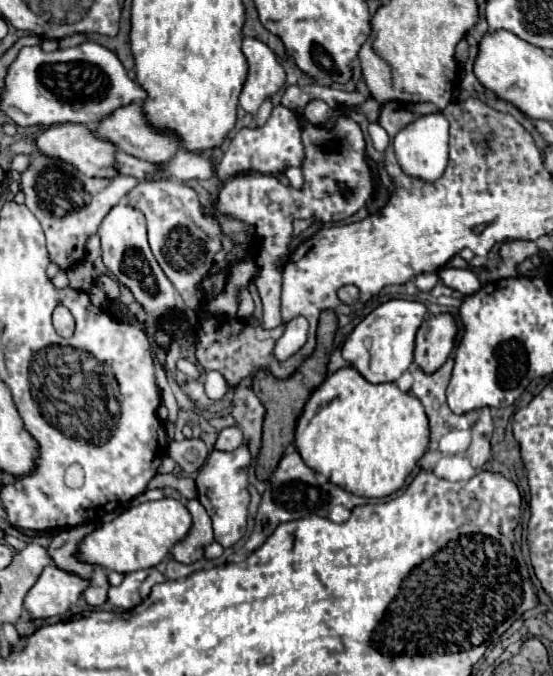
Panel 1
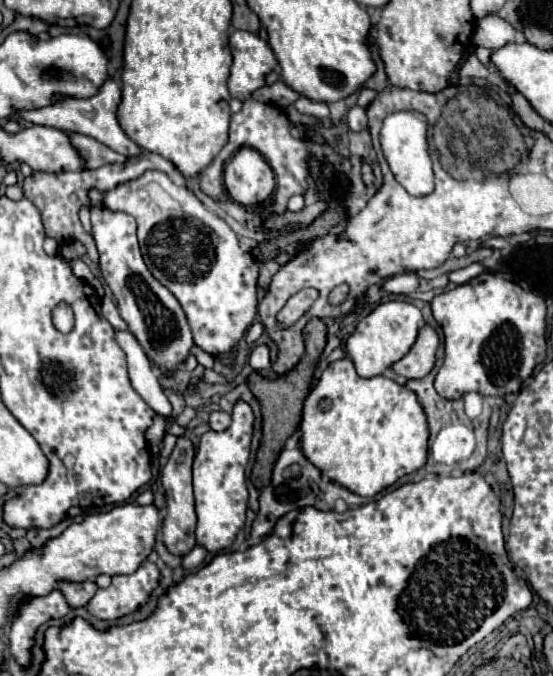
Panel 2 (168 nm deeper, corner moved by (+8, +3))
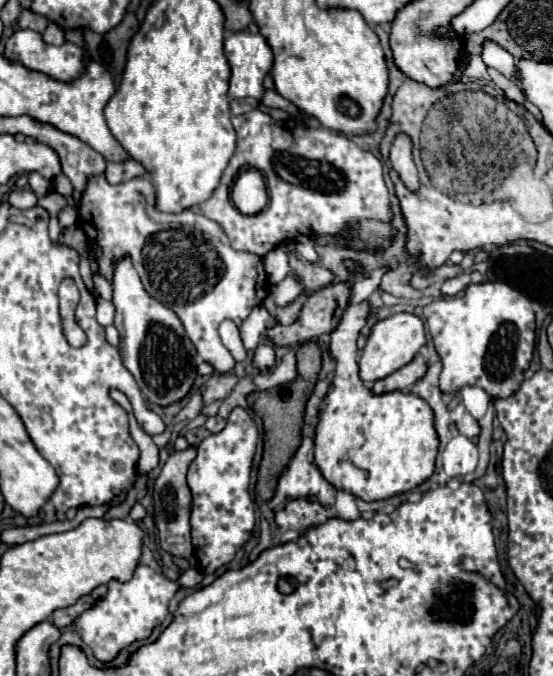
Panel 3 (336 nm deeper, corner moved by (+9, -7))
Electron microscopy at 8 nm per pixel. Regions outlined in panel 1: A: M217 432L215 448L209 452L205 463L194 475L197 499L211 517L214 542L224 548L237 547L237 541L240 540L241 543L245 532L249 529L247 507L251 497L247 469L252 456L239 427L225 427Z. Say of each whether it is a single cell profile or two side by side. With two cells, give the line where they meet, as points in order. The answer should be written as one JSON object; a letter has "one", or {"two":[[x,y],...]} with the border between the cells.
{"A":{"two":[[244,442],[229,450],[215,448]]}}

